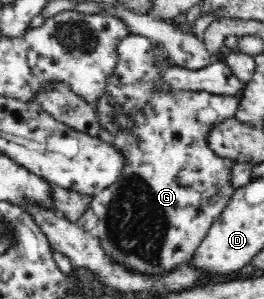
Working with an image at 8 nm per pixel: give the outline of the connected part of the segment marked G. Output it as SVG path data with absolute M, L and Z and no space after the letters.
M135 34L128 35L118 43L117 67L95 106L100 125L98 138L114 145L124 155L126 164L119 179L94 194L90 203L91 210L98 218L94 234L107 255L145 275L167 273L179 263L192 259L208 228L221 216L227 201L231 199L234 192L229 184L231 160L212 152L205 142L205 135L215 123L234 117L245 87L245 83L242 83L241 93L237 95L157 90L158 82L167 68L155 66L153 44L150 38Z

